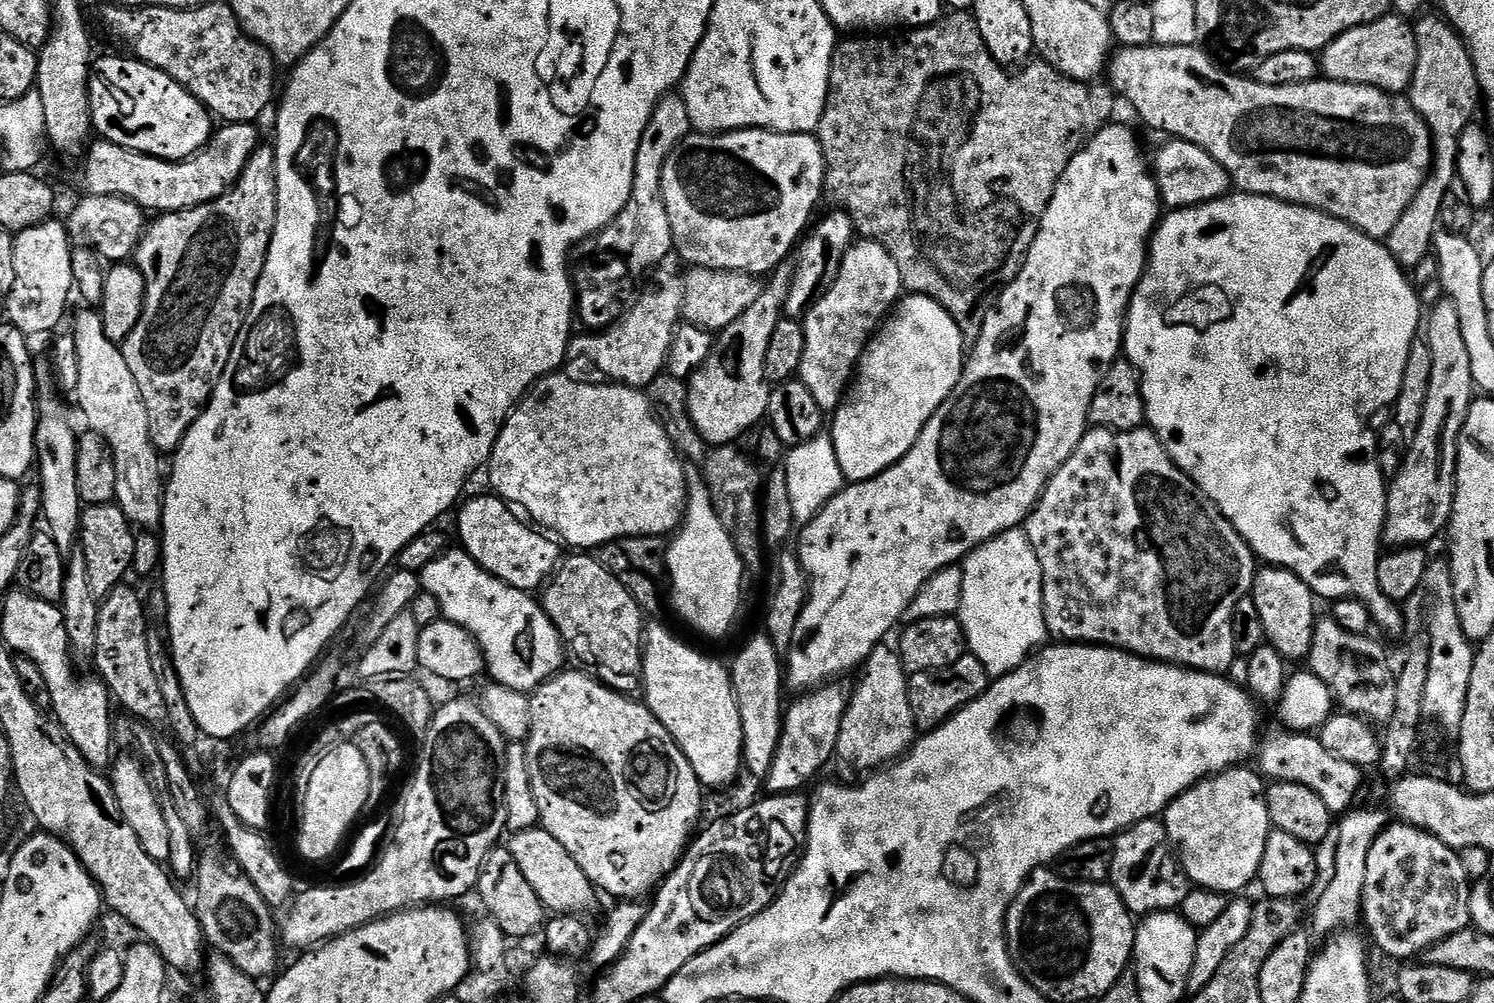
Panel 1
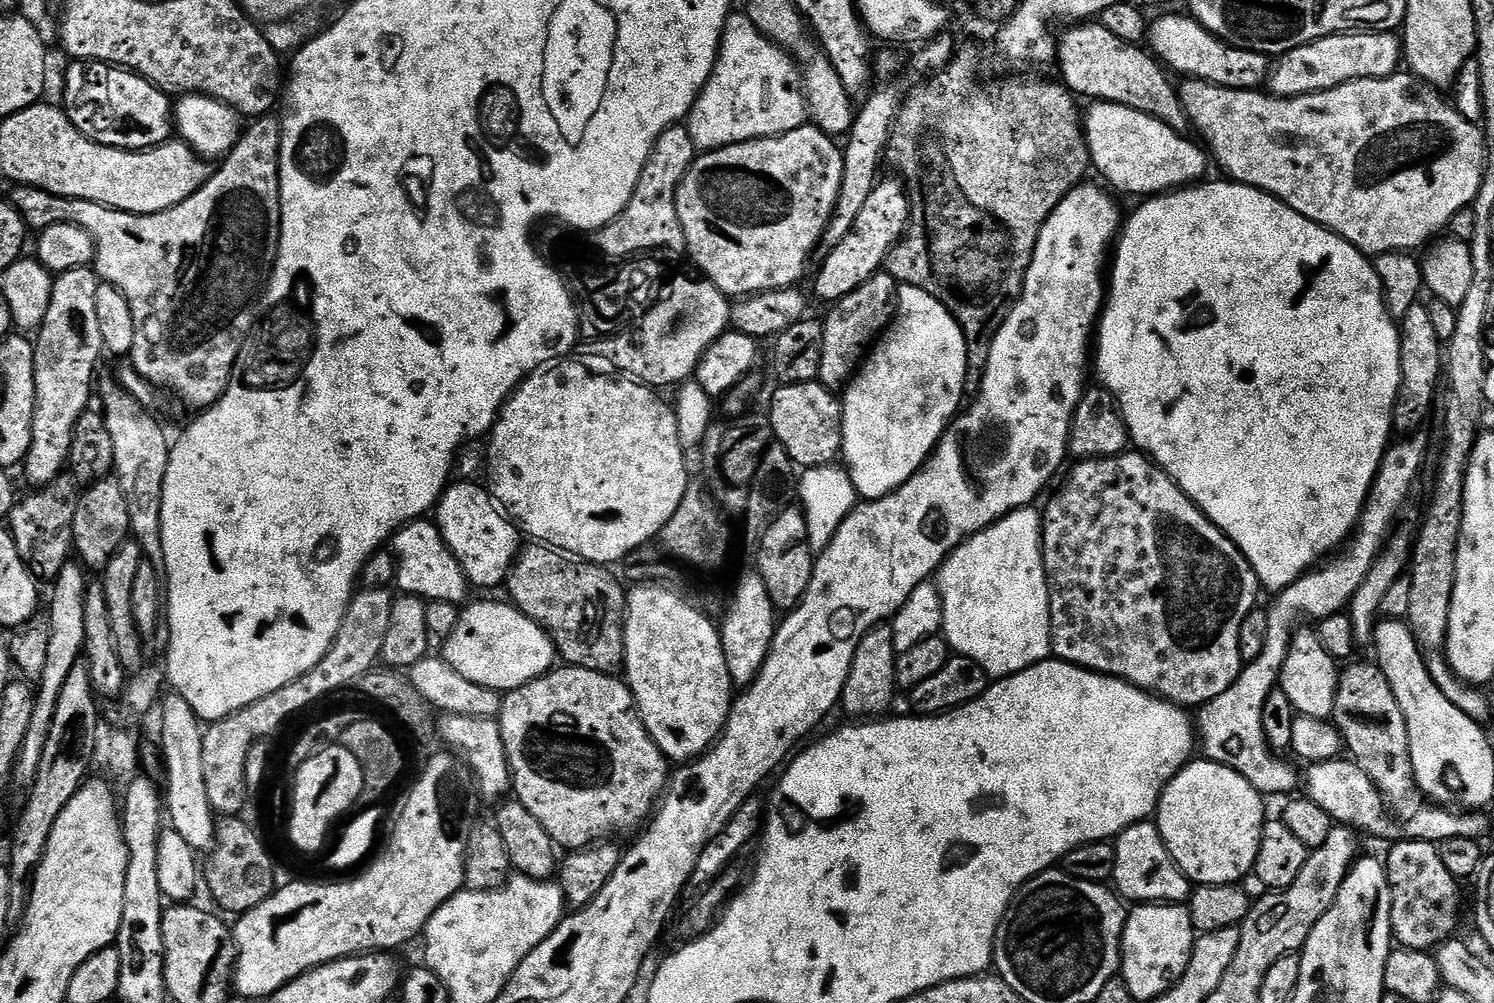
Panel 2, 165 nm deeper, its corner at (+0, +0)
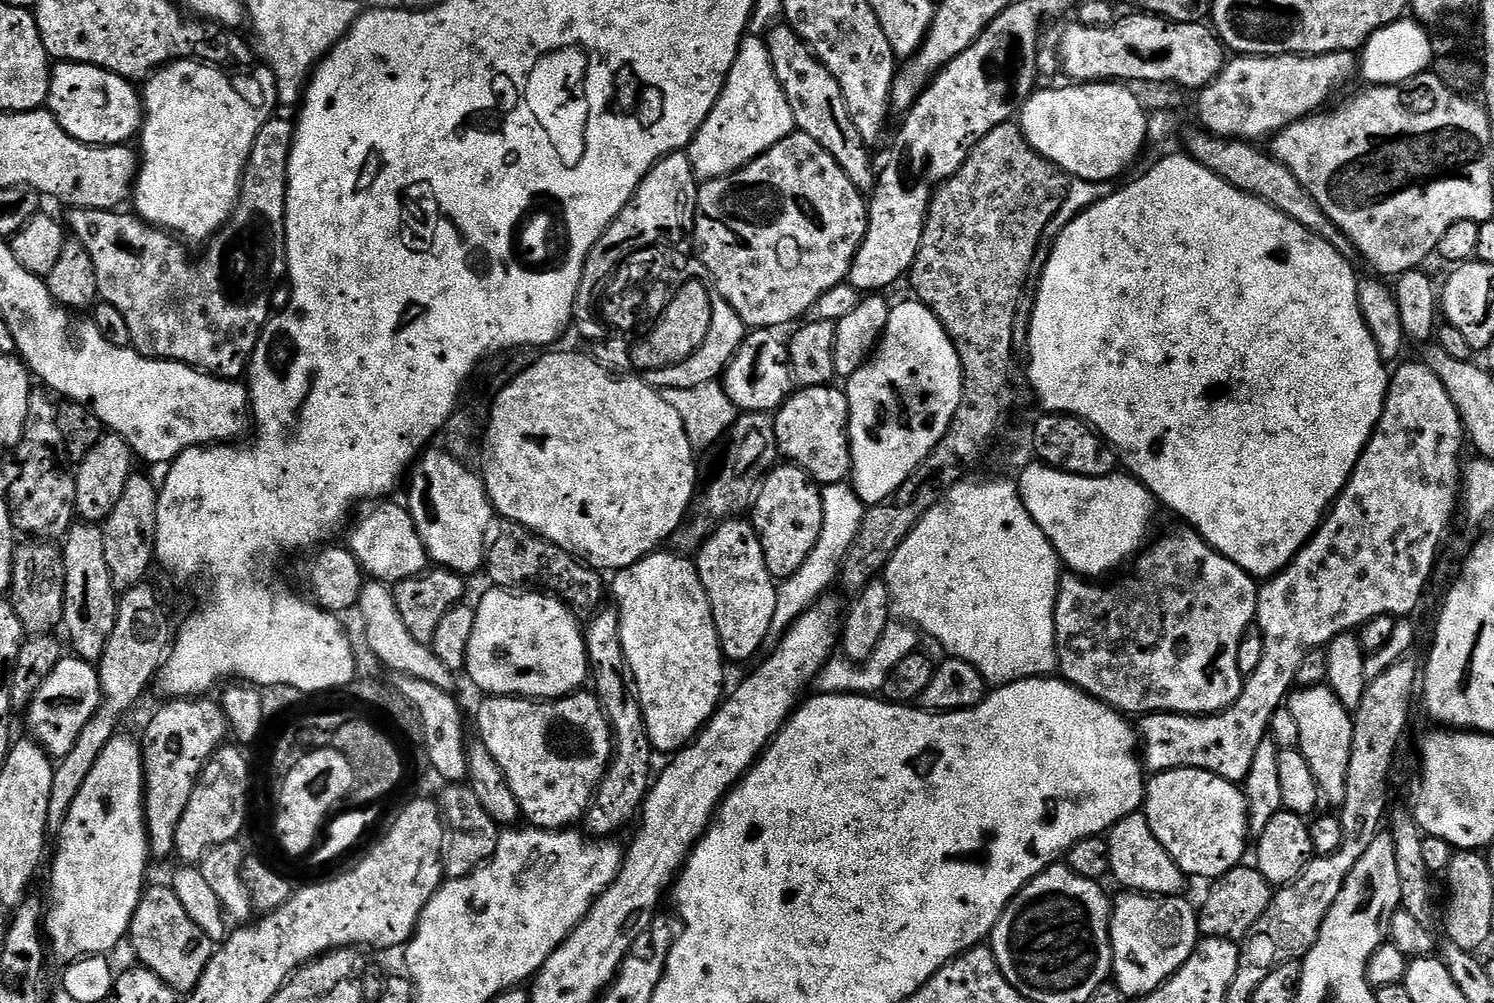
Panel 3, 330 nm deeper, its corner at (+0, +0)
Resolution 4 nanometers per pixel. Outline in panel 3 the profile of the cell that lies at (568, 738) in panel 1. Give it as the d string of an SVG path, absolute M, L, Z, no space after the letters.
M581 690L573 692L570 696L562 696L559 700L551 702L546 700L536 700L533 702L528 698L518 696L493 696L489 695L484 698L480 704L480 709L476 712L476 728L478 731L478 739L486 746L486 750L490 750L490 754L494 754L494 762L498 762L498 766L502 766L502 774L506 774L506 782L510 786L510 790L514 790L514 798L518 798L520 810L523 819L534 828L551 828L553 830L564 830L575 822L583 821L584 813L588 810L588 803L592 801L592 794L600 784L600 780L604 777L604 772L608 768L608 763L612 760L612 728L608 724L608 720L604 717L604 711L600 705L600 701L596 699L591 691Z

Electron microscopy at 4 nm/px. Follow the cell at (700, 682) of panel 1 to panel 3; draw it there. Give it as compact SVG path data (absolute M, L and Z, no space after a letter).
M657 550L651 556L643 556L634 566L619 569L613 575L616 577L612 584L610 580L610 592L616 595L614 604L620 613L622 650L628 660L636 694L640 698L650 742L657 753L675 754L699 736L700 729L720 707L725 695L726 661L720 650L720 639L714 626L708 595L696 572L695 563L689 557L687 560L684 556L664 551Z

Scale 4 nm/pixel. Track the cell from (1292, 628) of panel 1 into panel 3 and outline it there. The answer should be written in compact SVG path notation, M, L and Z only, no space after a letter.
M1324 684L1312 688L1297 687L1289 695L1286 706L1298 722L1300 746L1298 751L1306 758L1310 770L1320 787L1321 801L1339 806L1346 798L1346 774L1350 770L1350 742L1354 742L1353 713Z

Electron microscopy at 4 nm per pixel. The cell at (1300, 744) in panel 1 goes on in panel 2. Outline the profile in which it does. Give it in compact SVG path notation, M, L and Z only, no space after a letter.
M1412 434L1407 438L1400 438L1404 440L1398 441L1397 444L1395 441L1389 447L1372 483L1372 495L1364 503L1364 512L1350 543L1339 555L1332 558L1337 560L1329 559L1305 572L1289 588L1279 593L1273 599L1276 601L1272 605L1267 605L1270 627L1266 633L1266 647L1262 649L1262 654L1258 654L1252 664L1243 665L1240 676L1230 686L1230 690L1226 690L1199 709L1198 744L1202 752L1204 748L1203 755L1230 770L1238 770L1238 774L1242 774L1246 782L1250 782L1250 786L1254 786L1254 790L1258 790L1265 798L1284 795L1287 797L1292 794L1287 792L1294 791L1299 784L1301 787L1302 776L1301 773L1300 776L1296 773L1295 763L1283 764L1280 761L1283 759L1277 758L1268 747L1266 734L1262 730L1264 700L1270 698L1272 691L1279 685L1282 662L1286 662L1293 634L1305 622L1312 622L1308 620L1319 622L1345 611L1351 605L1358 586L1362 586L1382 549L1389 543L1388 535L1391 534L1396 519L1403 514L1404 507L1420 480L1420 471L1428 460L1428 440L1420 435Z

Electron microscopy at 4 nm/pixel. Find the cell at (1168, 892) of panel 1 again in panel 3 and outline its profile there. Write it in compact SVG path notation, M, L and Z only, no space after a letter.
M1143 811L1130 814L1122 818L1106 836L1110 846L1110 866L1112 867L1111 879L1116 879L1124 887L1136 894L1145 896L1179 896L1185 895L1190 884L1189 877L1166 854L1162 842L1154 838L1154 830L1150 830L1150 822L1144 816Z

